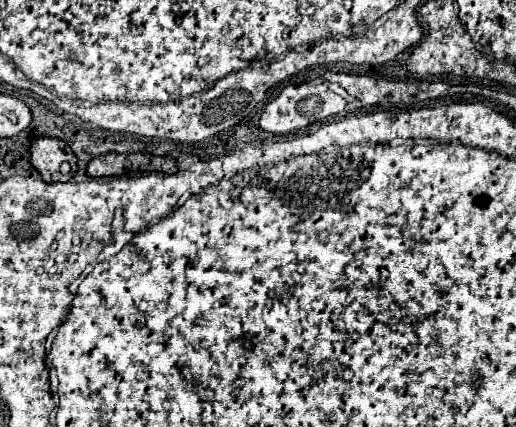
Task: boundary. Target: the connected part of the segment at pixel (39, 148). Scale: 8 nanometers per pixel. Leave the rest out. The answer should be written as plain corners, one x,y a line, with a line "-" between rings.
40,137
32,141
32,165
40,171
42,179
52,183
52,181
64,181
64,177
60,177
60,163
68,161
68,163
76,163
76,157
72,153
72,149
60,141
60,139
48,139
48,137

